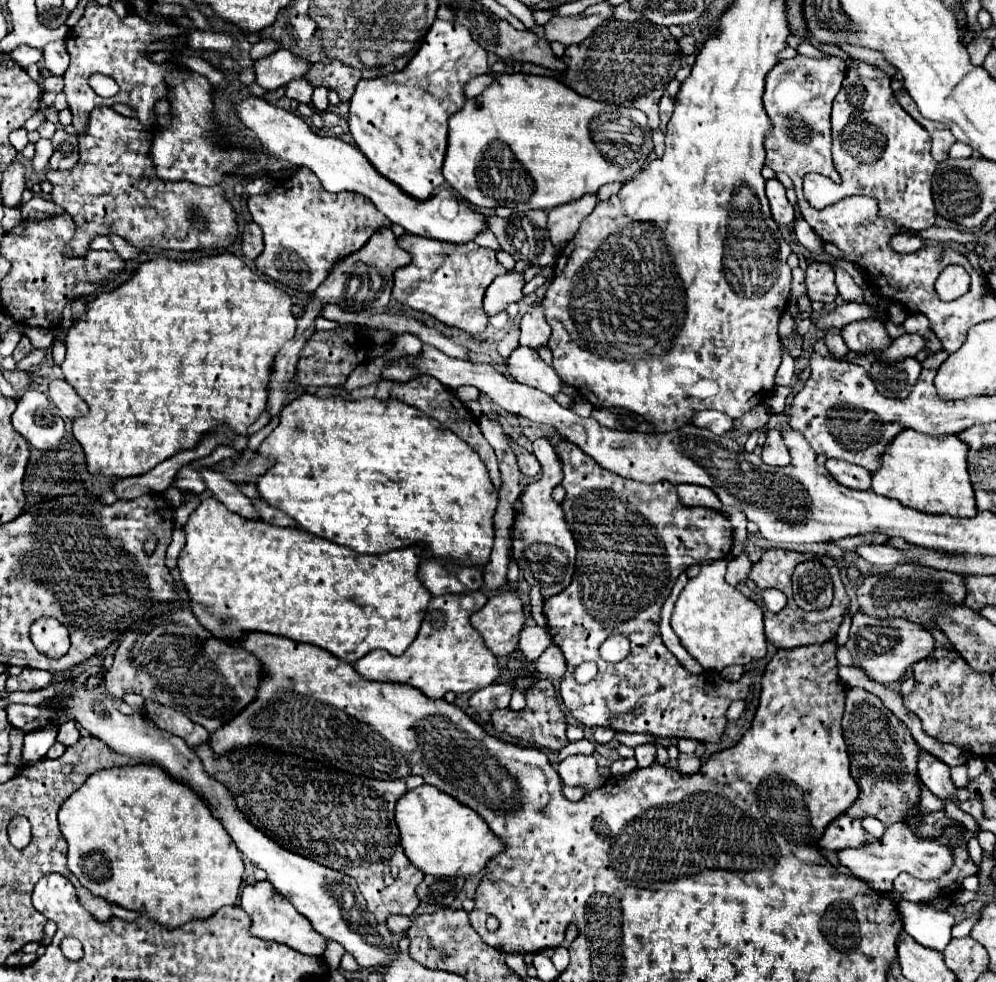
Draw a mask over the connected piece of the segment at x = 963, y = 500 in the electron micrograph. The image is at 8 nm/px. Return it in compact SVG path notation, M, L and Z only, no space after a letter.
M903 430L881 458L881 468L873 474L873 492L893 498L923 514L949 514L973 518L977 514L973 486L967 474L967 446L953 434L927 436Z

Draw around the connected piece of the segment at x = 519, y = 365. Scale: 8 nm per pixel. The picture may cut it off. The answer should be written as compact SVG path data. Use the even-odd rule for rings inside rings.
M517 346L507 360L507 368L513 380L519 384L537 388L549 396L561 392L561 380L557 378L557 372L547 366L533 348Z

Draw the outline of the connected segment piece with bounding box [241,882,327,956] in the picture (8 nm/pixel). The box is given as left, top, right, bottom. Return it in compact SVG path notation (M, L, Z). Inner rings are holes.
M271 882L247 884L241 892L241 908L253 920L253 924L251 924L253 936L263 938L263 940L273 940L279 944L287 944L289 948L293 948L301 954L307 954L307 956L323 956L323 952L327 948L327 940L321 938L321 934L317 934L313 930L313 926L309 926L309 920L305 916L301 916L287 898L281 898L281 894L277 894L277 890L273 890Z

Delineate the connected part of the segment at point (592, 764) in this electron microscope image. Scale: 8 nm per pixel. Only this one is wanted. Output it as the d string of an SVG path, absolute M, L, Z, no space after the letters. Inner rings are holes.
M569 756L557 766L557 772L565 786L583 786L587 788L587 792L603 784L603 780L597 774L597 760L593 756Z

